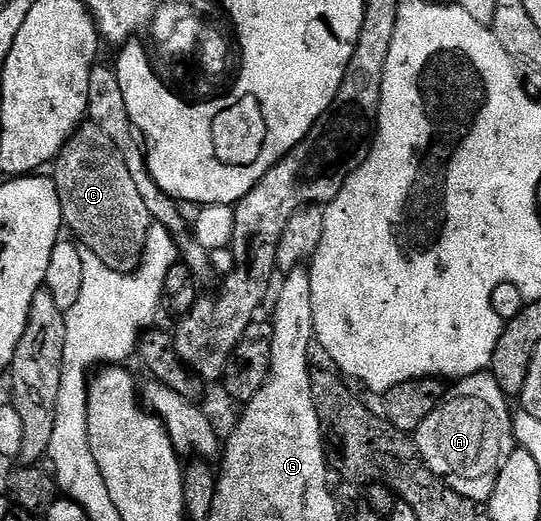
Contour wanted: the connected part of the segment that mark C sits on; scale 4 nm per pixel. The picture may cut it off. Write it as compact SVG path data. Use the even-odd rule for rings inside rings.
M83 124L62 145L52 169L58 209L65 229L67 226L84 249L97 256L109 270L129 274L137 269L146 250L152 219L112 140L108 140L100 128Z

